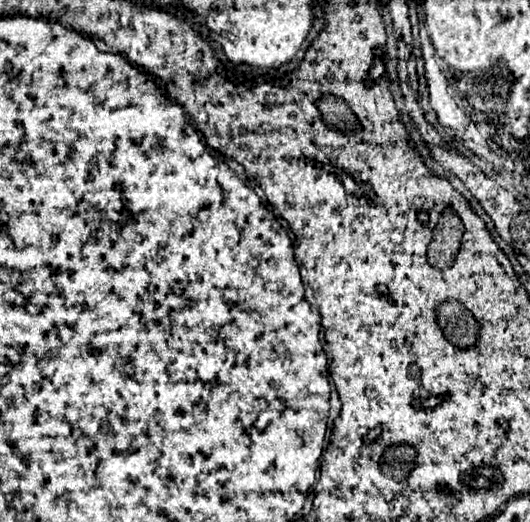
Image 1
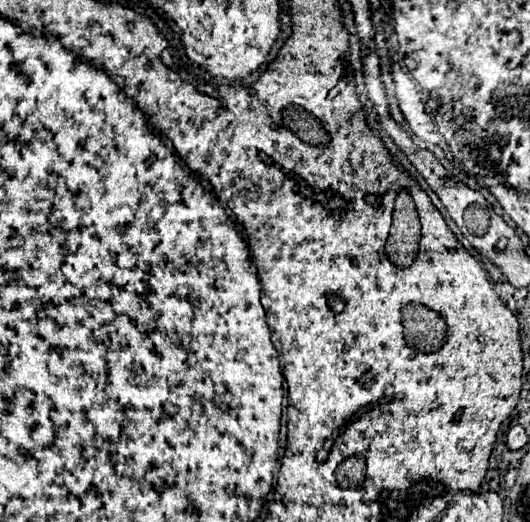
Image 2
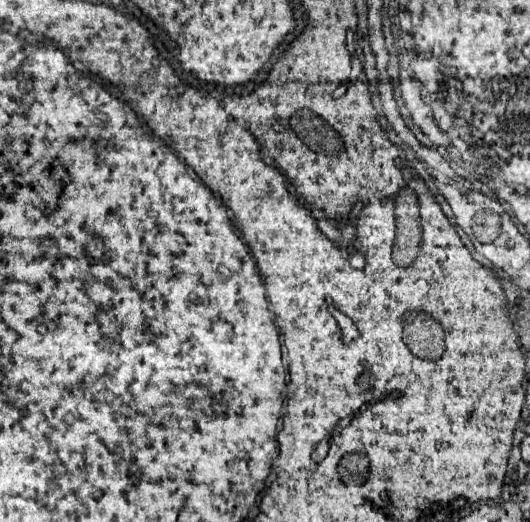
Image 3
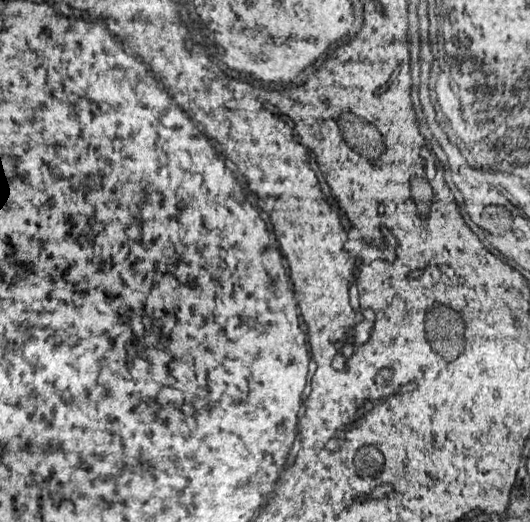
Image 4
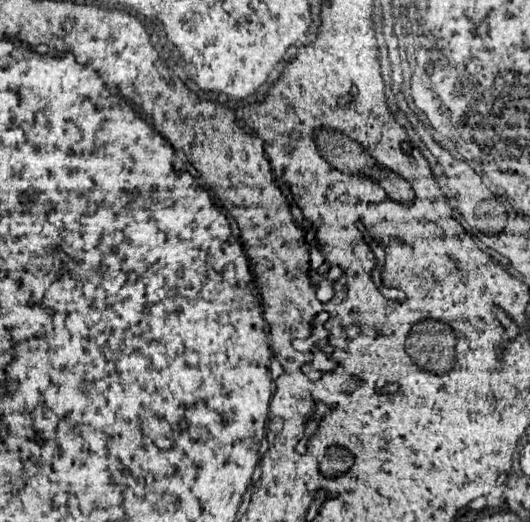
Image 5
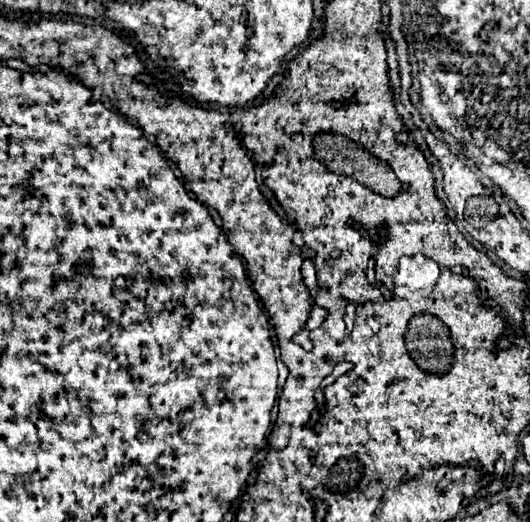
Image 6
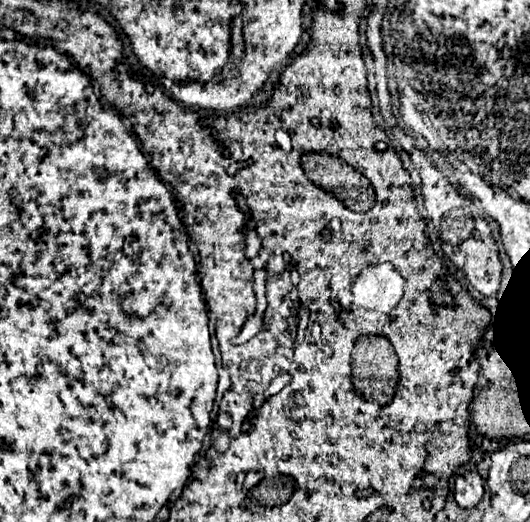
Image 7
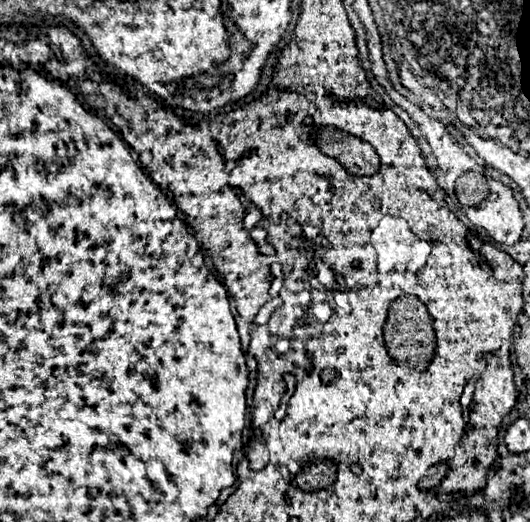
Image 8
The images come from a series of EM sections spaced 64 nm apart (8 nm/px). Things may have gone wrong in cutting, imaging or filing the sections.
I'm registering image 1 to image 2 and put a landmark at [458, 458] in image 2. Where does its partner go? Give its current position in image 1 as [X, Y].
[514, 460]

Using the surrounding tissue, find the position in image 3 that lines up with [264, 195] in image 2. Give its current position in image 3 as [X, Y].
[267, 199]

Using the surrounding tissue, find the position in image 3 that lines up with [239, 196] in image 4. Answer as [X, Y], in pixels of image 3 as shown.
[209, 213]

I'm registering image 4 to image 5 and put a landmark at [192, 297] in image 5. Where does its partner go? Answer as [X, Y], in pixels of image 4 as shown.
[220, 294]

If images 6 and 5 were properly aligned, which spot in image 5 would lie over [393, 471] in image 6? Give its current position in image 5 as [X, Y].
[379, 467]

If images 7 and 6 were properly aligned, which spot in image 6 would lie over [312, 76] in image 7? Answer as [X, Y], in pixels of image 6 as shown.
[333, 65]

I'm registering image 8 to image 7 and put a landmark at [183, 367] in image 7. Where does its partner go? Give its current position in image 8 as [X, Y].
[215, 355]

